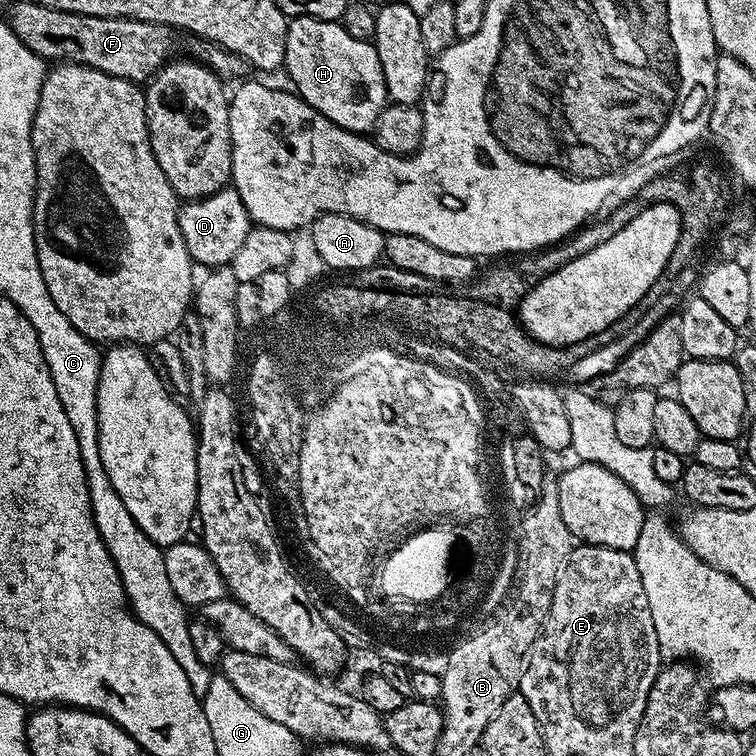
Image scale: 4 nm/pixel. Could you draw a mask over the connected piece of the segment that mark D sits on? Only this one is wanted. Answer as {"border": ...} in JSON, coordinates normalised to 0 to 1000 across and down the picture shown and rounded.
{"border":[[[306,246],[284,254],[271,265],[239,269],[235,275],[235,304],[241,304],[241,320],[246,320],[246,331],[255,351],[270,349],[271,356],[306,351],[310,336],[315,336],[320,319],[335,300],[320,262]]]}

